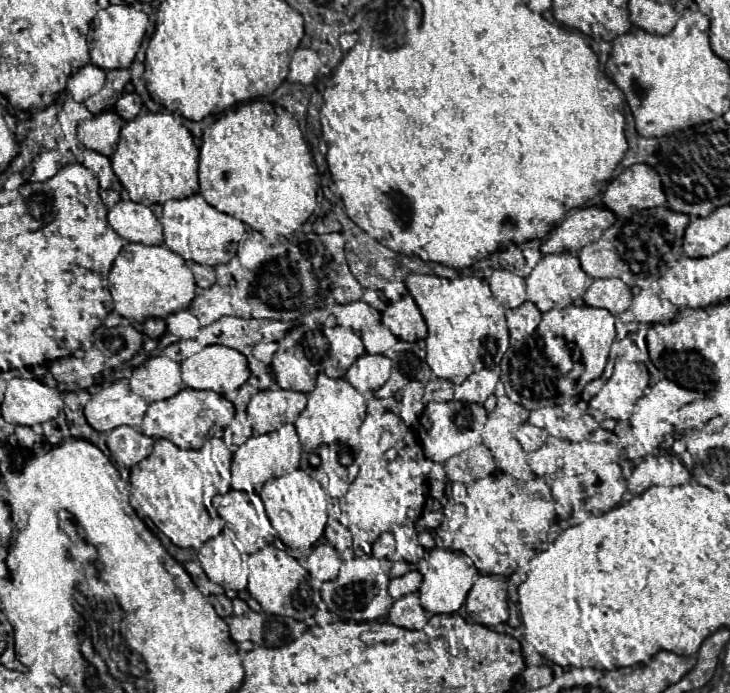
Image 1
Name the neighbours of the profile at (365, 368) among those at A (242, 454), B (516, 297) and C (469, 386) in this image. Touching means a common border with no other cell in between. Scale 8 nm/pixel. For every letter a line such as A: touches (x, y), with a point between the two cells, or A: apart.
A: apart
B: apart
C: apart

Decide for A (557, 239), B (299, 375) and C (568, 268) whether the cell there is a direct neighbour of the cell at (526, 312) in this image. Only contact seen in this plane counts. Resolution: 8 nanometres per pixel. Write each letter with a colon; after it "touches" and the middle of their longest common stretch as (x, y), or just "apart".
A: apart
B: apart
C: touches (533, 304)

